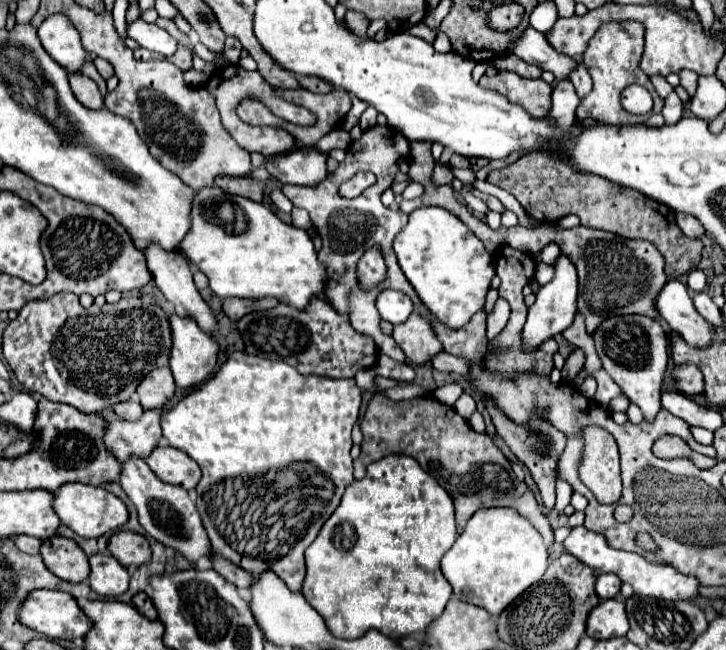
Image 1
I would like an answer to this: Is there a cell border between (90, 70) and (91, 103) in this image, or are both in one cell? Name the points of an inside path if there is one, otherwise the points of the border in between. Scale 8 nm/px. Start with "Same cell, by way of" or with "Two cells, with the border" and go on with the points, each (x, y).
Two cells, with the border (80, 71), (83, 75), (95, 81), (104, 98)

